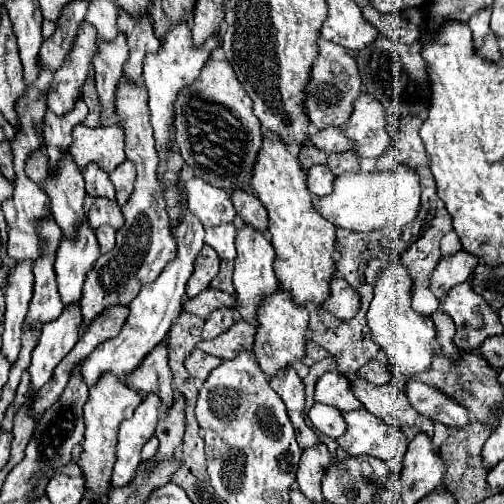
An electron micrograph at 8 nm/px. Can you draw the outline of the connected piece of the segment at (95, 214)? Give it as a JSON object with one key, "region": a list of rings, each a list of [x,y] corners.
{"region":[[[97,197],[91,211],[89,211],[89,223],[93,229],[97,229],[99,225],[111,225],[113,229],[121,229],[125,219],[123,219],[121,209],[117,207],[115,201]]]}

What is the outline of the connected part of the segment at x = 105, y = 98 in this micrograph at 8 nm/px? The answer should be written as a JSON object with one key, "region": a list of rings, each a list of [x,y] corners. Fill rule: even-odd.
{"region":[[[119,33],[113,41],[105,41],[97,37],[97,55],[93,57],[93,69],[95,69],[95,83],[103,105],[103,125],[119,125],[119,119],[115,119],[115,83],[123,77],[123,65],[127,61],[129,49],[127,49],[127,37]]]}

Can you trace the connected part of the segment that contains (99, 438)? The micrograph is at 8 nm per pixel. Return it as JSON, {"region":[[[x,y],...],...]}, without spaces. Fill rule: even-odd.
{"region":[[[105,373],[99,377],[99,383],[89,387],[89,399],[85,403],[85,441],[79,465],[83,467],[83,475],[87,481],[87,497],[107,501],[107,489],[111,481],[111,471],[115,465],[115,447],[117,447],[117,429],[119,423],[129,419],[133,411],[139,407],[141,395],[129,389],[117,375]]]}

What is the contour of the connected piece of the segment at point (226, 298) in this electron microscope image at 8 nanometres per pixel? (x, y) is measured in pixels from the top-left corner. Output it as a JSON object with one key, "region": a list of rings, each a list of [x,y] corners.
{"region":[[[205,289],[203,293],[199,293],[195,299],[187,299],[183,303],[183,309],[185,311],[193,311],[195,315],[207,319],[211,315],[211,311],[219,309],[219,307],[227,307],[227,309],[235,309],[235,303],[237,303],[237,297],[229,295],[229,293],[223,293],[219,289]]]}

